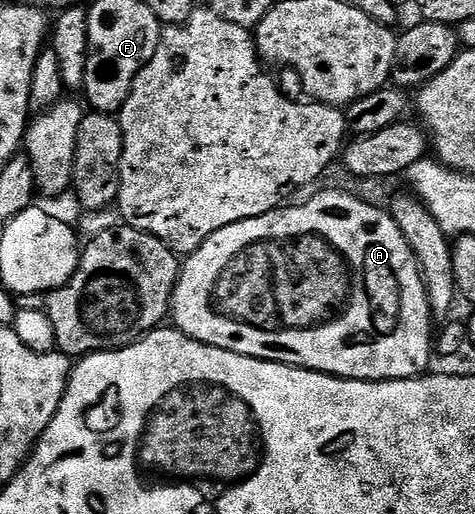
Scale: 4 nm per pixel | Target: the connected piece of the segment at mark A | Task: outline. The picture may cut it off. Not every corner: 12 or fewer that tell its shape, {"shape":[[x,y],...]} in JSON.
{"shape":[[347,191],[217,229],[174,326],[336,375],[418,379],[431,302]]}

